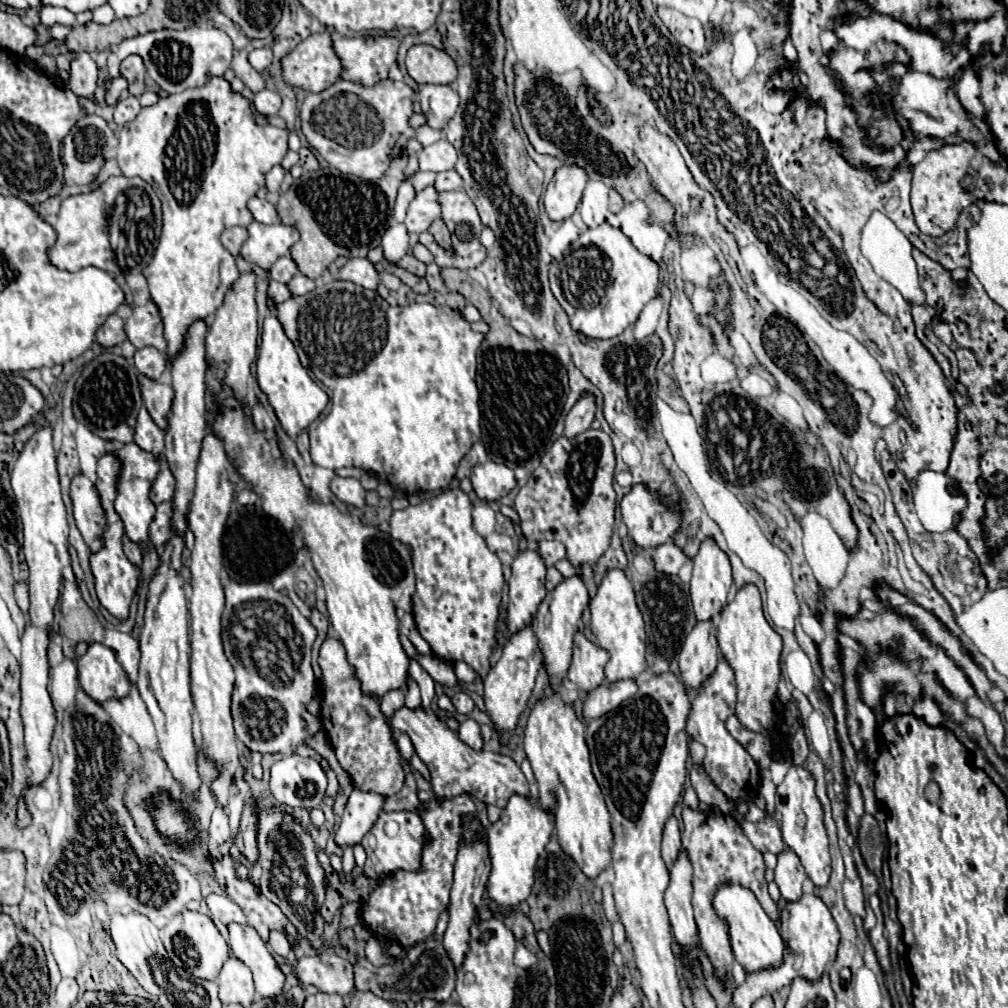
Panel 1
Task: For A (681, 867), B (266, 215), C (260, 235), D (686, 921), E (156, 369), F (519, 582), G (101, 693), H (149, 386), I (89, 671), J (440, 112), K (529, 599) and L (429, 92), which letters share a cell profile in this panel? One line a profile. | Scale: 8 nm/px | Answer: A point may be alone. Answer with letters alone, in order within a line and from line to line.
A D
B
C
E
F K
G I
H
J L

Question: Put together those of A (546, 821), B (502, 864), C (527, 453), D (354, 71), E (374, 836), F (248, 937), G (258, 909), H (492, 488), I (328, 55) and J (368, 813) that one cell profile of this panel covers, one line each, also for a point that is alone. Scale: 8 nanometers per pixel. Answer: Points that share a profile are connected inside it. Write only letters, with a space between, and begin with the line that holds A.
A B
C
D
E
F
G
H
I
J

